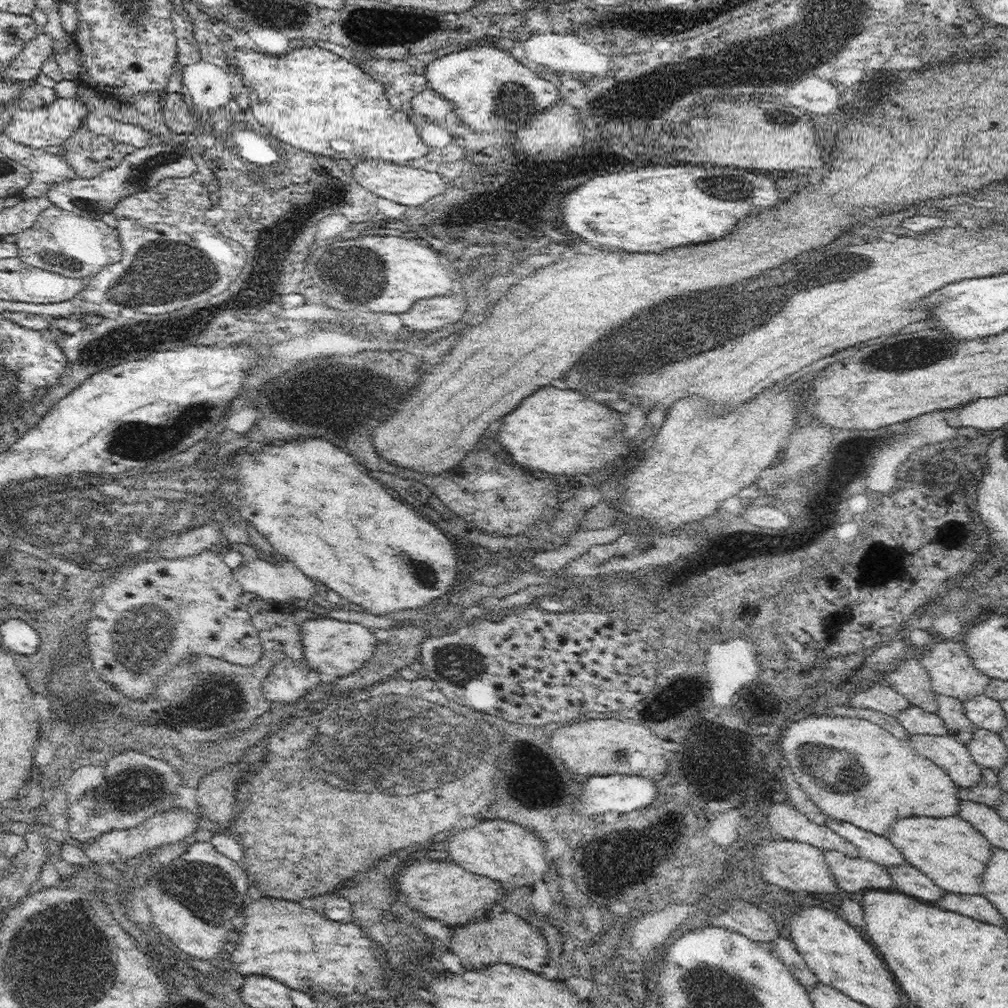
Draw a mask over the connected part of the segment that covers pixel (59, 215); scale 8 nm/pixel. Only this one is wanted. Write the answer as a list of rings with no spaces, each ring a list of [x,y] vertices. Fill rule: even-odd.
[[[52,204],[37,216],[30,228],[14,235],[18,258],[29,266],[74,279],[96,277],[108,265],[121,262],[119,232],[99,217],[78,216]]]

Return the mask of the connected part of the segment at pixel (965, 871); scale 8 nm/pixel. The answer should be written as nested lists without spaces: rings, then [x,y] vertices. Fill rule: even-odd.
[[[960,815],[900,819],[886,837],[909,865],[931,878],[945,892],[983,894],[984,874],[995,848],[979,829]]]

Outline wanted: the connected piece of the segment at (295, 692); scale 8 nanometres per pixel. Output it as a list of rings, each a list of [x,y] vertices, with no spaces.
[[[286,655],[269,669],[268,676],[260,682],[261,694],[268,702],[288,704],[302,698],[310,688],[320,684],[318,669],[298,666],[300,661]]]

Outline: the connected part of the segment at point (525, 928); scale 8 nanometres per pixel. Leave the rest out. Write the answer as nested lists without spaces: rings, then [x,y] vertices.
[[[496,909],[496,916],[493,920],[476,920],[467,922],[464,926],[456,926],[452,935],[452,952],[460,958],[464,968],[488,968],[490,964],[506,963],[517,967],[531,970],[540,974],[546,964],[552,964],[548,958],[548,945],[544,935],[536,927],[530,925],[524,918],[507,910]]]

